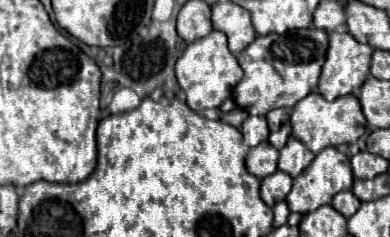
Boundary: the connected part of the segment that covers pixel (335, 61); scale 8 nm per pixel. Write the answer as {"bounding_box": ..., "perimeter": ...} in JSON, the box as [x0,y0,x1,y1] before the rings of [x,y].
{"bounding_box":[319,32,373,102],"perimeter":[[[333,32],[319,78],[319,92],[329,102],[357,92],[369,76],[371,54],[373,48],[369,44],[359,44],[349,32]]]}

